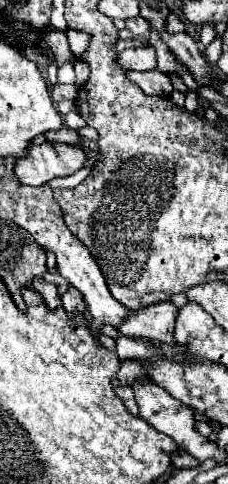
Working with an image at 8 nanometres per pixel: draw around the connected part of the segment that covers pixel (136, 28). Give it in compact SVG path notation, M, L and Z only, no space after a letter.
M135 17L127 21L127 29L135 35L135 37L147 37L149 35L149 23L143 17Z

